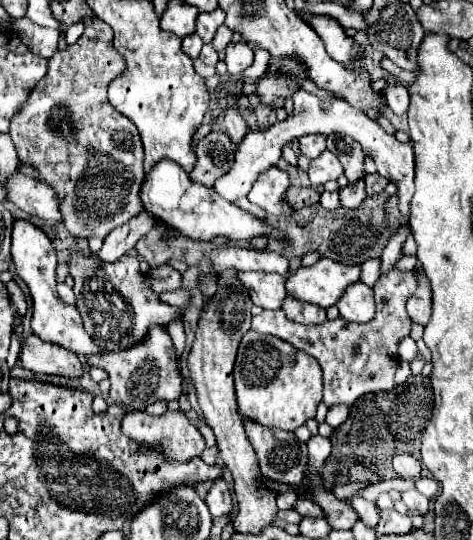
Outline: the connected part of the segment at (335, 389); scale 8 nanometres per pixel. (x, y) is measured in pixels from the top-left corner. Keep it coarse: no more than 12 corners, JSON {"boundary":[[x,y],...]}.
{"boundary":[[415,271],[375,283],[367,323],[299,325],[279,311],[253,317],[315,357],[323,401],[353,405],[389,391]]}

